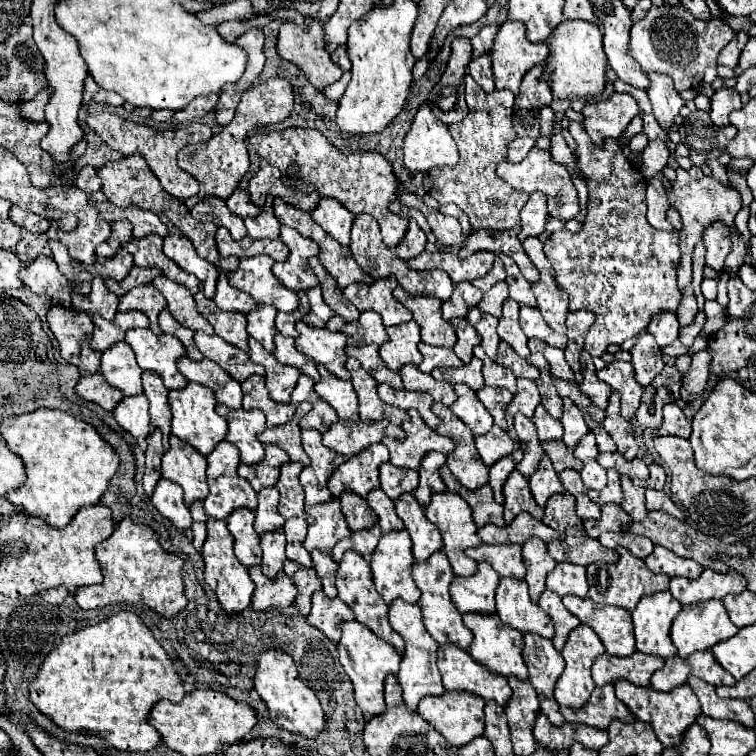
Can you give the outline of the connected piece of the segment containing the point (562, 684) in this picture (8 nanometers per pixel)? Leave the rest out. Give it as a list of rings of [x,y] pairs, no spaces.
[[[578,625],[570,633],[562,649],[566,667],[554,687],[554,699],[558,705],[570,709],[580,709],[582,705],[586,705],[590,693],[596,687],[590,675],[590,667],[602,653],[602,641],[598,641],[598,635],[594,633],[594,629],[590,629],[590,625]]]

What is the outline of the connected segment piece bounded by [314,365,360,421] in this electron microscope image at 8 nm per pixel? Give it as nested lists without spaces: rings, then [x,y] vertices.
[[[318,365],[320,381],[314,385],[314,391],[330,403],[340,419],[350,419],[350,421],[360,421],[358,417],[358,399],[356,391],[352,387],[352,381],[342,381],[334,377],[330,371],[326,371],[322,365]]]

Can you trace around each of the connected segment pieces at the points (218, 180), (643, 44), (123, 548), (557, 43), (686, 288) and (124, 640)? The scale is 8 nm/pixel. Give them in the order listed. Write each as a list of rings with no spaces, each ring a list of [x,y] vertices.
[[[272,77],[264,83],[250,87],[242,95],[242,101],[238,103],[234,119],[226,127],[222,127],[220,133],[212,135],[210,141],[186,145],[178,153],[178,167],[182,171],[190,173],[194,179],[198,179],[198,185],[200,185],[198,197],[206,197],[206,195],[214,195],[220,199],[230,197],[230,193],[238,187],[240,179],[246,175],[246,171],[250,167],[248,149],[246,149],[248,135],[252,135],[260,127],[282,123],[290,115],[292,107],[294,107],[292,85],[282,77]]]
[[[681,5],[673,7],[669,15],[662,13],[662,7],[652,7],[648,15],[634,23],[630,29],[630,45],[628,53],[634,57],[644,71],[662,73],[674,79],[676,91],[696,89],[702,83],[702,75],[706,67],[716,65],[718,53],[734,39],[736,31],[732,31],[724,21],[692,21],[692,15]]]
[[[122,519],[106,541],[96,547],[96,559],[100,563],[104,581],[100,585],[80,587],[74,597],[80,609],[98,609],[110,603],[144,603],[162,617],[172,617],[186,607],[182,565],[180,557],[168,555],[158,543],[158,535],[144,525],[136,525],[132,519]]]
[[[562,21],[546,39],[550,53],[544,65],[542,81],[546,81],[558,99],[596,97],[606,85],[606,55],[602,49],[602,31],[588,21]]]
[[[680,167],[676,169],[676,179],[670,181],[670,185],[672,185],[672,189],[666,191],[668,201],[682,215],[682,229],[680,229],[682,259],[680,259],[678,269],[676,269],[676,273],[678,273],[678,287],[682,291],[682,303],[680,303],[680,307],[676,311],[676,317],[680,321],[680,325],[690,325],[690,321],[694,321],[694,315],[698,313],[696,295],[694,295],[692,287],[692,255],[696,243],[702,237],[702,231],[708,229],[716,221],[722,221],[724,225],[728,225],[730,237],[732,237],[732,245],[730,245],[730,253],[728,253],[726,261],[724,261],[724,269],[722,269],[724,273],[728,273],[728,277],[734,277],[738,273],[740,265],[744,263],[744,257],[748,253],[746,251],[746,243],[742,241],[742,237],[740,237],[740,233],[736,231],[736,225],[734,225],[734,217],[742,209],[742,197],[740,197],[738,189],[730,181],[718,181],[712,175],[704,175],[704,177],[696,179],[696,177],[692,177],[688,171],[684,171]]]
[[[120,611],[110,619],[66,635],[60,645],[48,653],[36,677],[30,681],[28,691],[28,697],[38,707],[38,711],[44,713],[52,723],[62,727],[64,731],[98,733],[120,751],[140,753],[146,753],[160,743],[160,733],[148,723],[148,715],[154,703],[158,703],[160,699],[178,703],[186,695],[182,681],[176,669],[172,667],[172,661],[168,659],[166,651],[142,625],[142,621],[130,611]]]

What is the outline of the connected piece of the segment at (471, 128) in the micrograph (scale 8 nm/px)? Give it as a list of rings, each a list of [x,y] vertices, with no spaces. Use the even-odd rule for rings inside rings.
[[[464,77],[464,87],[466,87],[466,103],[468,103],[468,117],[462,123],[450,125],[450,133],[460,149],[460,163],[456,167],[436,167],[424,173],[424,189],[430,197],[434,197],[440,205],[444,203],[456,203],[470,219],[472,229],[494,229],[494,231],[504,231],[520,225],[520,209],[526,205],[528,195],[522,191],[512,189],[506,185],[498,175],[496,175],[496,165],[500,161],[506,161],[506,151],[510,141],[516,139],[516,131],[512,125],[512,105],[514,105],[514,93],[512,91],[492,91],[484,93],[482,87],[470,77]]]

